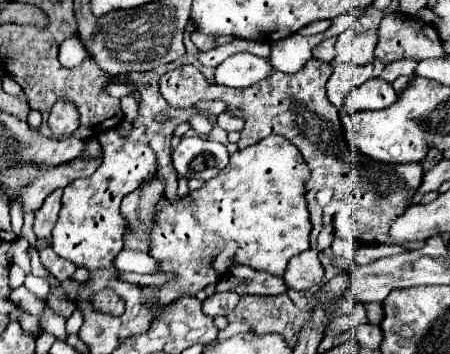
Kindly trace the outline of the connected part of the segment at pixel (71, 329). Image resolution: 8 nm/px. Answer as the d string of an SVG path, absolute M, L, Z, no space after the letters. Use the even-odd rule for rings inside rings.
M75 310L75 312L67 318L67 334L77 334L83 321L84 319L81 310Z

